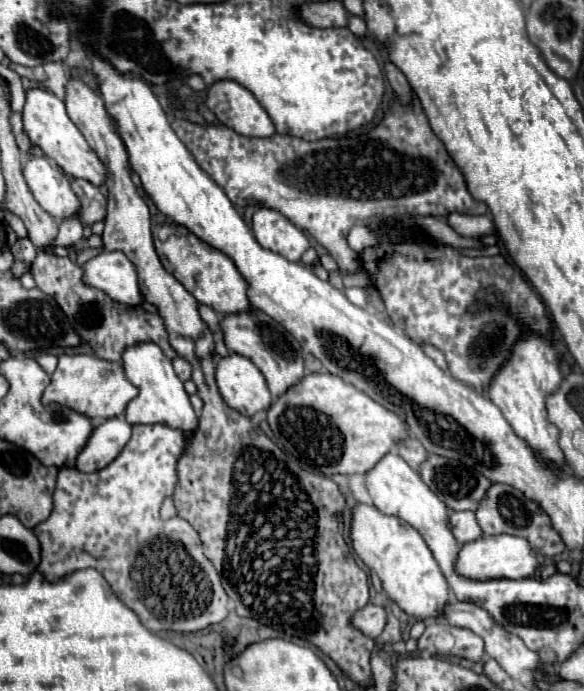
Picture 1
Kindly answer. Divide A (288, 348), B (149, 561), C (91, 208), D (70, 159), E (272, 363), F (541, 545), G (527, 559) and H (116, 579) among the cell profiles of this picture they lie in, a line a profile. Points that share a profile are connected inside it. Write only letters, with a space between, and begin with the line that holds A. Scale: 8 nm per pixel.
A E
B H
C
D
F
G

